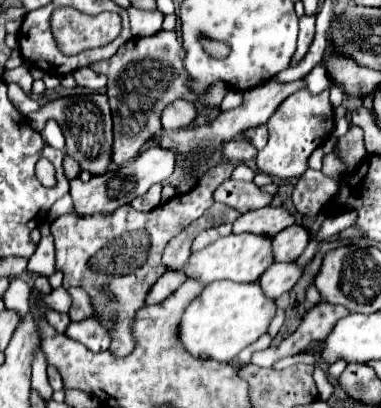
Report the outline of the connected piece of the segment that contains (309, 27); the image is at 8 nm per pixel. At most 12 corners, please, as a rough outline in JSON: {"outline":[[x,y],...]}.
{"outline":[[315,16],[299,18],[293,66],[305,56],[315,34]]}

